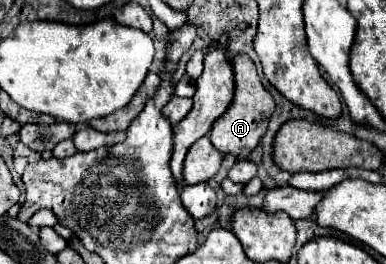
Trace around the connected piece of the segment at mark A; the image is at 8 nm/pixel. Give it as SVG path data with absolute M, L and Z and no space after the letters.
M239 53L231 59L233 65L233 75L235 75L235 95L229 105L229 109L213 123L211 129L211 143L221 149L223 153L233 153L233 155L249 155L257 143L261 141L269 117L275 111L275 101L269 95L269 91L261 85L255 63L245 57L245 53Z

